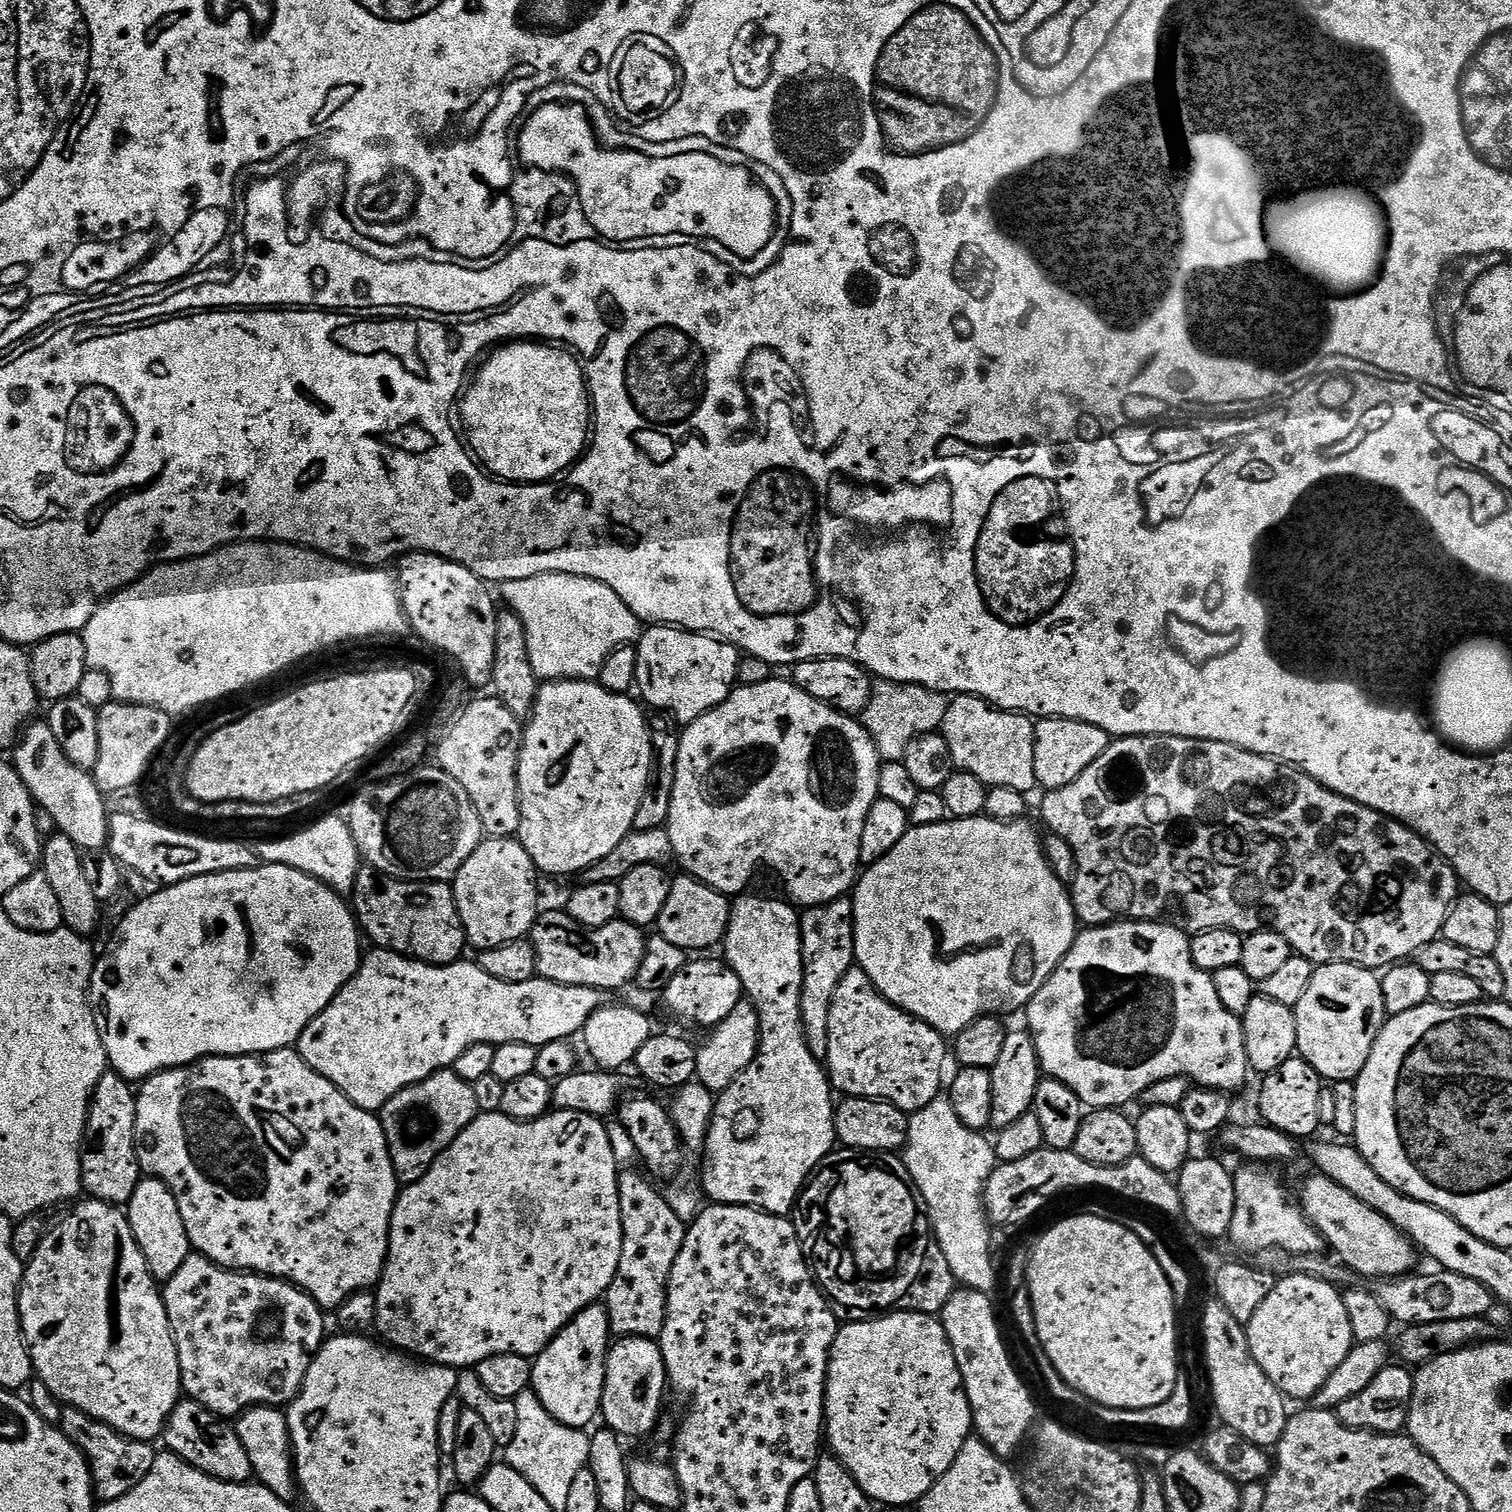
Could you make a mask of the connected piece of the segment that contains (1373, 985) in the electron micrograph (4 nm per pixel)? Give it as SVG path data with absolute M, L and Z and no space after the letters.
M1322 964L1313 971L1310 986L1302 1002L1295 1008L1296 1051L1321 1078L1328 1082L1338 1080L1355 1081L1360 1071L1370 1058L1370 1050L1374 1050L1374 1042L1384 1029L1386 1013L1382 1002L1382 986L1380 976L1373 969L1359 968L1357 964Z

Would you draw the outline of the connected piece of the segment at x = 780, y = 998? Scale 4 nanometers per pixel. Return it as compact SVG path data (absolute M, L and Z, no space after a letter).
M744 894L732 904L732 917L728 920L728 932L723 938L723 959L738 974L738 978L744 987L744 996L758 1010L758 1022L760 1023L760 1049L756 1052L754 1062L730 1086L726 1086L724 1092L715 1097L716 1105L712 1111L712 1121L708 1127L708 1136L704 1139L702 1155L704 1155L704 1192L709 1196L712 1204L740 1204L744 1208L759 1208L761 1212L768 1212L771 1216L793 1215L796 1201L800 1193L804 1191L810 1177L816 1169L823 1164L827 1156L831 1156L837 1147L836 1139L836 1108L834 1100L834 1089L830 1083L829 1073L825 1065L814 1054L810 1054L810 1048L804 1041L804 1023L802 1022L802 978L804 977L804 959L802 958L802 938L800 937L800 916L797 909L791 903L780 900L767 900L764 896L748 896Z

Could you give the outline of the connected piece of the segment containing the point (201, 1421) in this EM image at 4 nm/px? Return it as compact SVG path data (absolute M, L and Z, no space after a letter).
M184 1398L174 1406L168 1425L164 1427L162 1433L163 1440L165 1444L163 1447L167 1451L182 1458L190 1466L202 1470L208 1476L229 1482L240 1482L245 1479L248 1455L235 1427L227 1419L216 1416L194 1400Z

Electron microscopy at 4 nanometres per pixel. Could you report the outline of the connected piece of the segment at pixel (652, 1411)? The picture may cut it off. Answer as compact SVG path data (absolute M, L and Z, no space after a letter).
M626 1336L609 1347L606 1358L604 1393L600 1403L603 1423L617 1436L648 1436L660 1420L660 1407L664 1404L664 1388L669 1387L668 1371L662 1350L655 1339L646 1336Z

